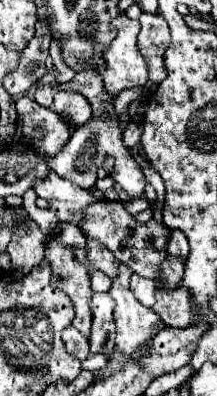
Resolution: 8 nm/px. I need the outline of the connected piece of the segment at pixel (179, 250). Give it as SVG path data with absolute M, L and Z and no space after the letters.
M170 231L170 239L166 243L166 251L170 255L186 257L188 255L188 239L186 239L186 235L182 235L182 231Z

